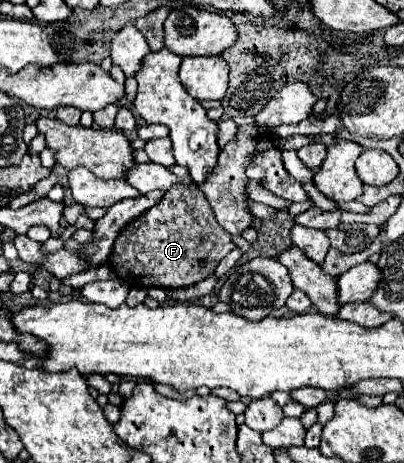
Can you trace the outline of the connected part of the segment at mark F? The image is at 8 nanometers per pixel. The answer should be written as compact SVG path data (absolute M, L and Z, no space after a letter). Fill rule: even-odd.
M178 181L158 205L122 229L114 241L116 253L110 253L108 265L128 287L184 289L214 273L222 257L234 247L232 235L218 225L200 187Z

